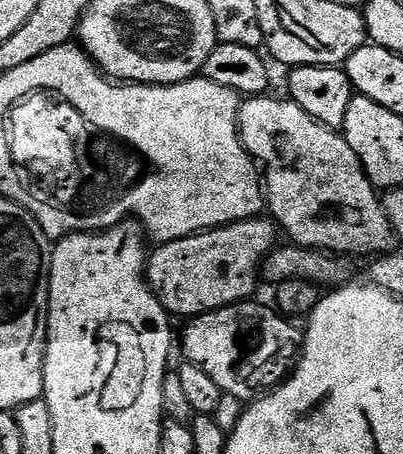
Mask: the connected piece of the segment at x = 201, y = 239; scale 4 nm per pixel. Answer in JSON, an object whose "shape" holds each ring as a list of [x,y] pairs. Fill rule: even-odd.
{"shape":[[[255,218],[241,220],[223,228],[209,228],[196,236],[185,236],[179,240],[168,240],[157,245],[158,248],[149,253],[146,261],[146,282],[154,297],[166,307],[166,311],[175,317],[193,318],[205,312],[214,312],[229,304],[240,304],[251,299],[254,287],[260,284],[260,273],[264,258],[276,246],[274,240],[280,236],[279,229],[273,219]]]}

